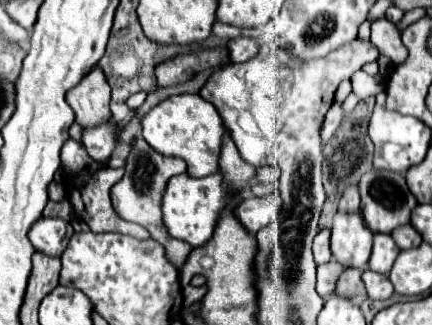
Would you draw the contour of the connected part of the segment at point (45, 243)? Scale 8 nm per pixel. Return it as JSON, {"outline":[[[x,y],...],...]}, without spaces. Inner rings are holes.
{"outline":[[[40,218],[30,228],[28,236],[36,252],[46,256],[62,256],[66,234],[68,234],[68,222],[60,218]]]}

